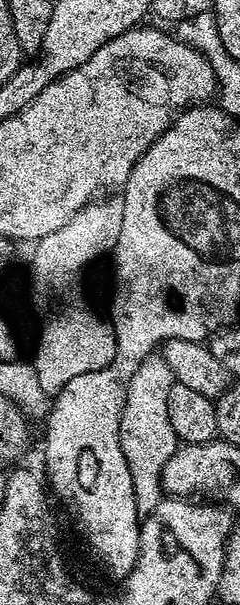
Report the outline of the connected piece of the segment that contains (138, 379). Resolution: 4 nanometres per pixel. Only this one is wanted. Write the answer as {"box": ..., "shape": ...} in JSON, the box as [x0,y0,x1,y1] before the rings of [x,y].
{"box":[119,353,179,513],"shape":[[[152,353],[134,371],[123,397],[119,441],[133,483],[135,506],[141,513],[155,507],[163,497],[164,465],[179,446],[167,413],[167,398],[173,383],[172,370],[162,354]]]}

